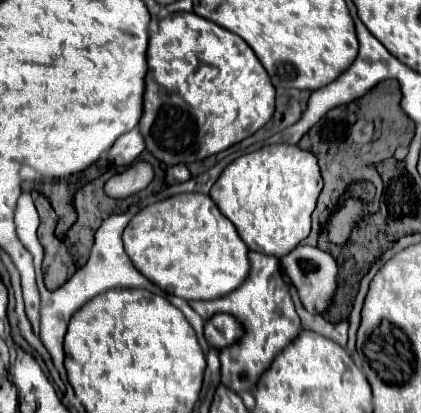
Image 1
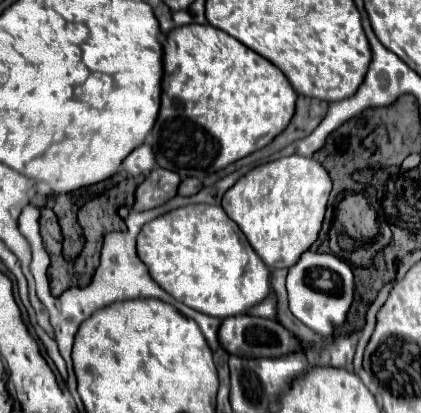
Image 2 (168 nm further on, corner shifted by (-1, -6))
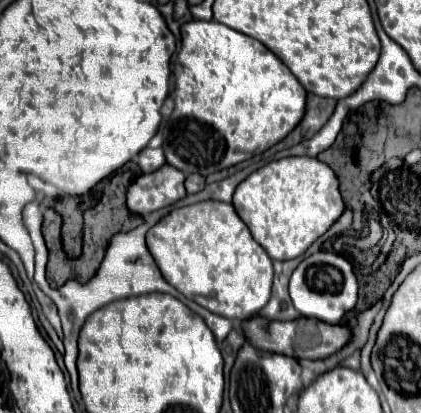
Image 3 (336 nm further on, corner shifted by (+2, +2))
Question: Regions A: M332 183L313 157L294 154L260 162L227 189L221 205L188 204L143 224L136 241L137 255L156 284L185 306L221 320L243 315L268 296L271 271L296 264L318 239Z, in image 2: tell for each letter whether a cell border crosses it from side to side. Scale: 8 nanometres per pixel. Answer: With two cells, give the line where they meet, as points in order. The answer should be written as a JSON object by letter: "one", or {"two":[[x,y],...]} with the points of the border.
{"A":{"two":[[221,204],[223,211],[243,233],[249,245],[270,271]]}}

